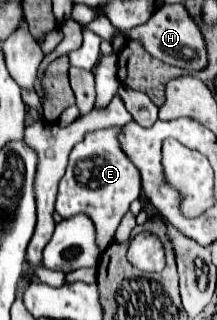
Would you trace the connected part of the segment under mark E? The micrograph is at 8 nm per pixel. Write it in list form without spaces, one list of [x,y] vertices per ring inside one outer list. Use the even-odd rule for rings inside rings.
[[[123,126],[93,130],[73,146],[67,172],[59,182],[59,194],[55,202],[55,210],[61,214],[61,218],[71,218],[75,214],[85,214],[91,218],[95,226],[97,248],[101,252],[105,252],[107,246],[114,241],[119,222],[129,210],[129,204],[139,198],[139,170],[133,166],[131,158],[119,144],[121,130]]]

